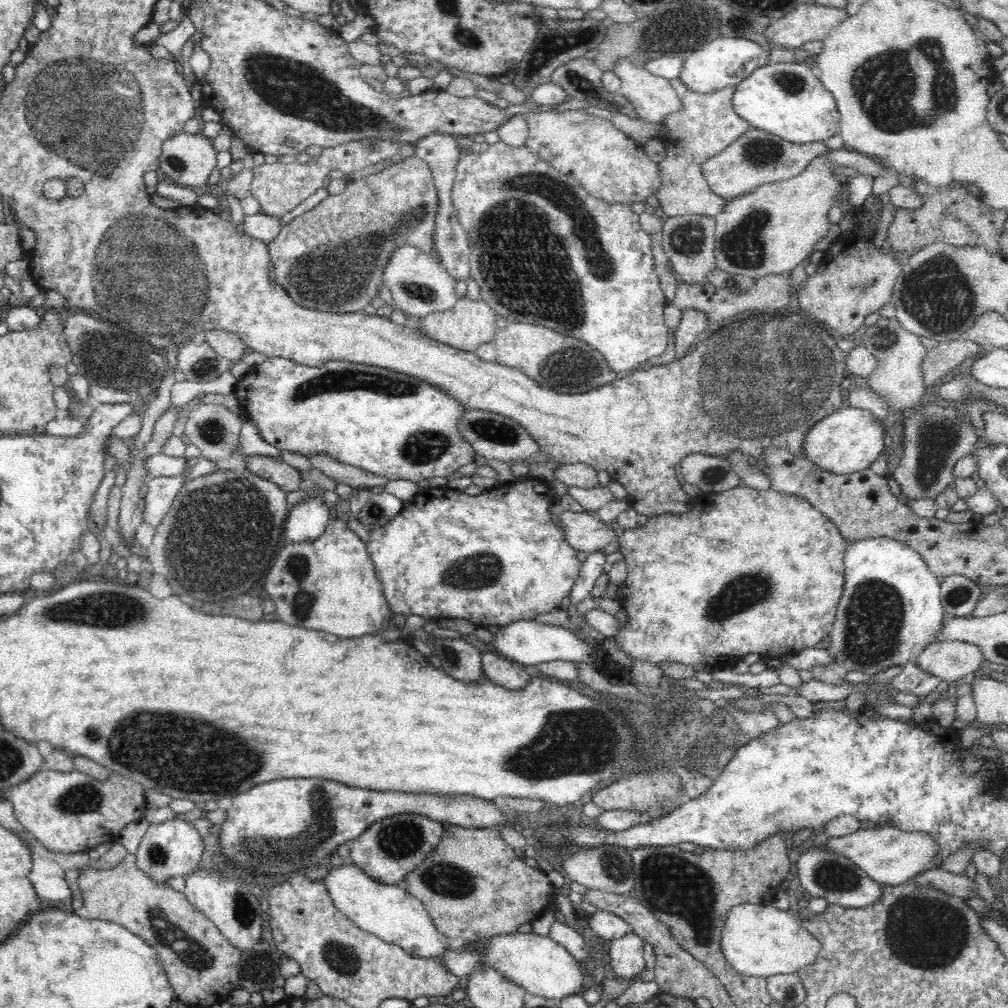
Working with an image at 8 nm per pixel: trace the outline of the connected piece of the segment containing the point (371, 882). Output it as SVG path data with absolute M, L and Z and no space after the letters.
M347 860L339 868L332 866L322 881L338 910L362 930L403 948L408 956L437 958L446 951L448 937L438 932L425 906L407 891L405 885L380 884Z

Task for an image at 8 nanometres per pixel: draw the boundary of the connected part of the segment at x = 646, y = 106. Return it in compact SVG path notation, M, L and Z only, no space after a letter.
M629 58L620 59L612 72L621 79L620 92L632 103L640 119L662 123L672 112L680 111L682 101L666 78L632 65Z

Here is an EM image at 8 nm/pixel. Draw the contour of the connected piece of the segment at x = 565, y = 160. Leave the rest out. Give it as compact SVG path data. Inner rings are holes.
M538 110L526 113L529 126L526 147L552 167L572 175L590 196L608 204L645 203L658 192L660 173L658 163L652 161L642 146L623 134L609 120L584 110Z

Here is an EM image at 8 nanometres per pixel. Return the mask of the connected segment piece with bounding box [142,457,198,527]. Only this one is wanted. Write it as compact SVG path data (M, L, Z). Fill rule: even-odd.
M191 457L186 460L188 470L178 477L157 477L146 482L148 492L145 496L146 505L143 512L143 522L158 527L161 521L172 509L176 496L181 492L185 483L185 477L191 468L198 462L198 458Z

